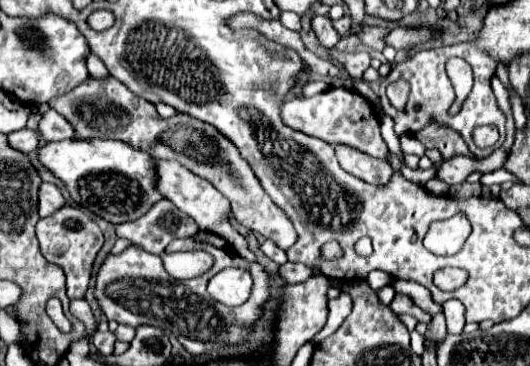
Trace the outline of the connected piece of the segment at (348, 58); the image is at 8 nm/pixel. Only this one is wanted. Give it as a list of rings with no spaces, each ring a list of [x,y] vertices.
[[[327,50],[329,56],[347,72],[351,80],[361,80],[363,72],[369,68],[369,54],[367,52],[339,52],[339,50]]]

